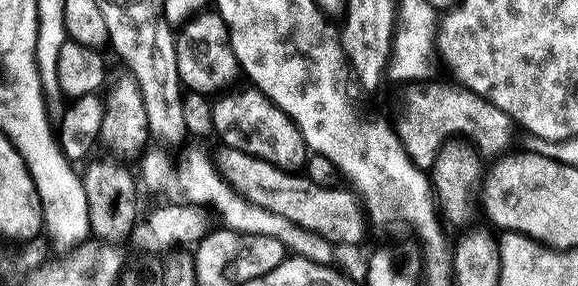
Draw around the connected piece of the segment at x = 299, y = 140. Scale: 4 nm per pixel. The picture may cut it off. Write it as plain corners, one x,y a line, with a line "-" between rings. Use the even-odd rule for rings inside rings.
246,88
240,93
227,91
214,98
214,136
220,137
226,148
245,151
249,156
265,159
279,169
302,170
308,162
309,150
301,131
293,123
293,119
285,115
285,111
281,111
281,107
274,105
259,89

